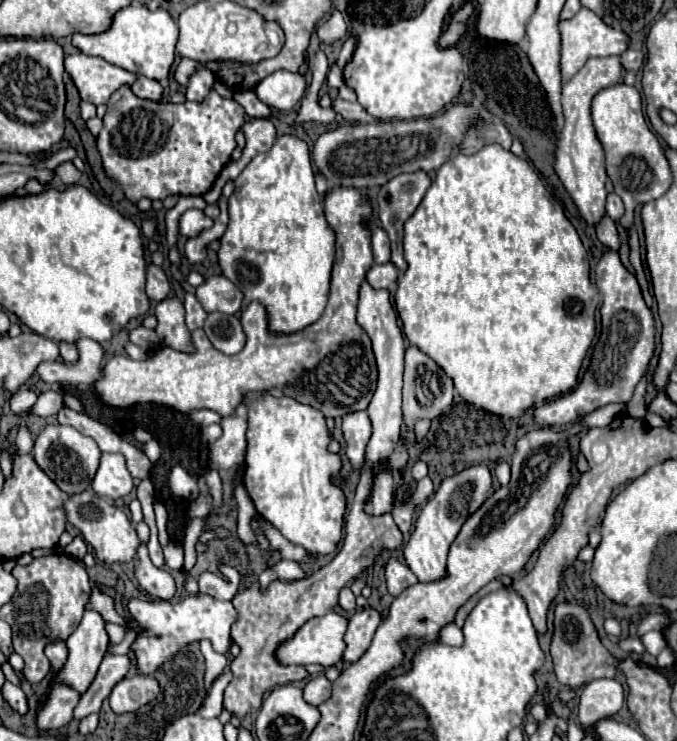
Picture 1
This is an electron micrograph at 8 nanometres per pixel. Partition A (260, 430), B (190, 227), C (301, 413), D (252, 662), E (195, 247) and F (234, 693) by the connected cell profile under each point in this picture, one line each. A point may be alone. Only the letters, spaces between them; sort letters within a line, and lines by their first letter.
A C
B
D F
E

